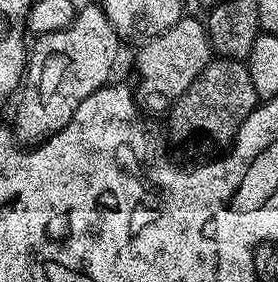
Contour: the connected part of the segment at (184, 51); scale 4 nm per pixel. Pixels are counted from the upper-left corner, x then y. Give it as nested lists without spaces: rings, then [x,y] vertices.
[[[182,17],[171,29],[159,33],[153,39],[146,39],[137,51],[137,79],[135,98],[142,108],[168,112],[183,93],[191,87],[191,81],[203,73],[203,69],[214,58],[213,46],[204,22],[199,18]]]

